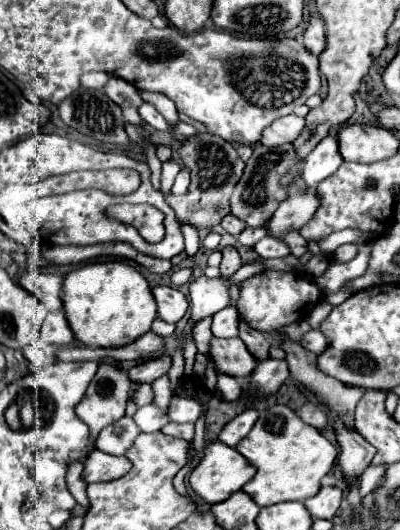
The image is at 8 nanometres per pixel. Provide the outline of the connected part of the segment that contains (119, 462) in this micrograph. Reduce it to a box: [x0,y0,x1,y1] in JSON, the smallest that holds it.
[81,450,131,484]

